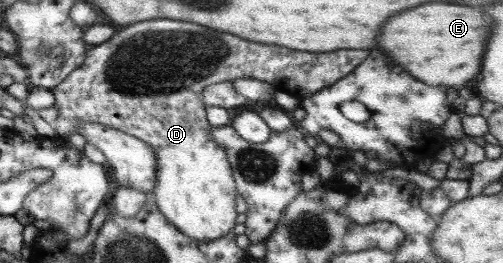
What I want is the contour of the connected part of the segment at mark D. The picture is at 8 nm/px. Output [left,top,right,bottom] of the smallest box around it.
[49,18,368,246]

